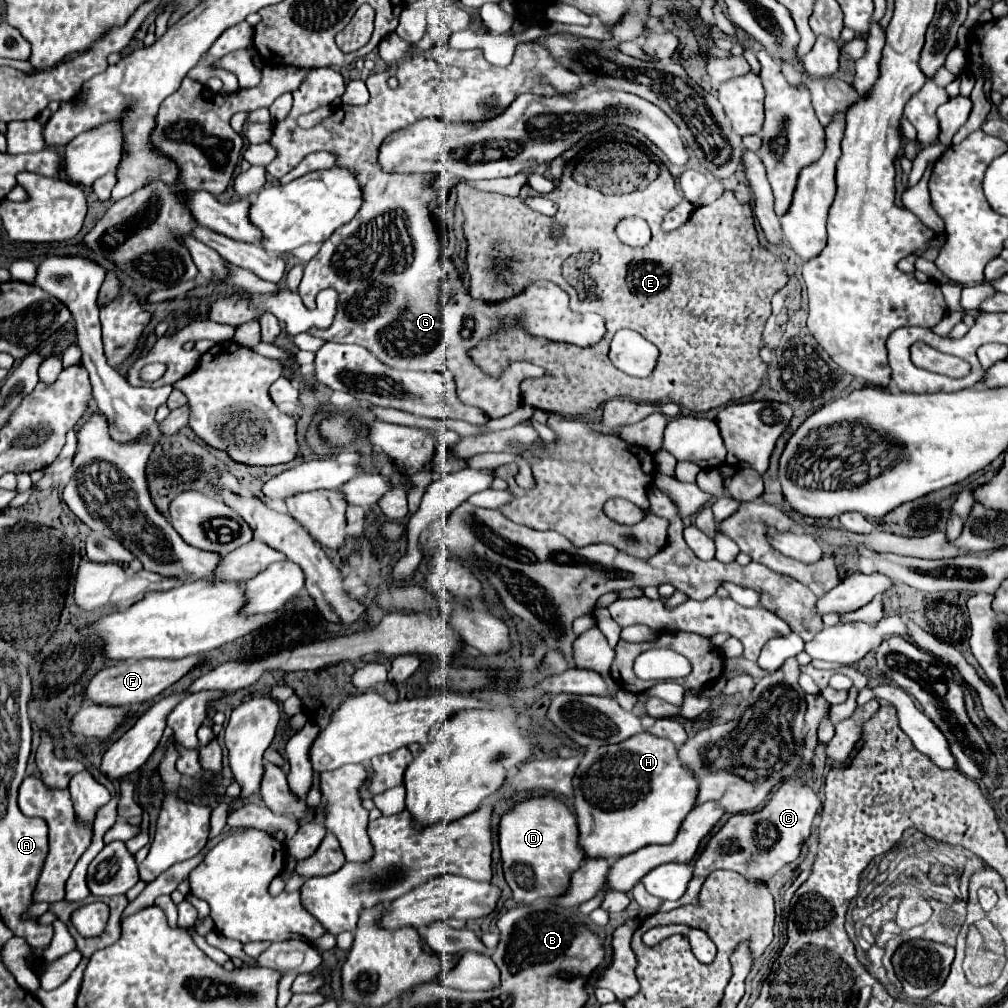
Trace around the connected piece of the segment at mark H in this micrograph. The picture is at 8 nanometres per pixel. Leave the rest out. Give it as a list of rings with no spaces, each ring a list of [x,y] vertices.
[[[639,733],[629,741],[617,745],[605,745],[595,751],[585,751],[585,757],[573,777],[575,789],[575,813],[579,823],[579,843],[583,845],[587,857],[617,859],[629,855],[645,845],[669,843],[677,837],[677,831],[695,807],[699,783],[695,773],[681,763],[677,757],[677,747],[667,739],[655,737],[651,733]]]

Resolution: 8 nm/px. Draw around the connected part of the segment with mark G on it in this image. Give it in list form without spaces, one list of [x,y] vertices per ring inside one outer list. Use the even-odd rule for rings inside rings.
[[[539,43],[517,45],[513,61],[507,67],[495,67],[495,65],[487,63],[481,49],[469,49],[469,51],[447,49],[447,53],[441,55],[441,59],[445,59],[441,63],[459,67],[463,71],[461,79],[449,79],[441,73],[435,51],[437,49],[429,49],[425,53],[415,55],[411,61],[401,63],[395,71],[395,77],[399,79],[397,89],[391,89],[387,85],[389,73],[371,75],[367,79],[367,89],[371,93],[371,99],[367,105],[361,105],[361,107],[339,105],[331,113],[331,117],[327,117],[315,129],[301,129],[301,127],[297,127],[297,115],[309,113],[323,105],[333,105],[333,101],[337,97],[341,97],[345,91],[345,81],[339,71],[329,69],[329,67],[311,69],[309,77],[303,81],[303,85],[297,91],[293,91],[291,113],[287,115],[287,119],[279,121],[273,129],[271,145],[277,149],[279,155],[273,163],[267,165],[267,173],[271,177],[279,179],[285,173],[289,173],[299,161],[302,161],[307,153],[331,151],[331,153],[341,155],[337,161],[337,167],[345,165],[345,167],[355,169],[357,177],[361,181],[361,187],[365,189],[365,205],[361,207],[357,217],[353,217],[353,221],[349,221],[347,225],[339,227],[329,237],[329,241],[325,241],[321,245],[321,251],[317,253],[317,257],[311,259],[305,267],[305,275],[299,285],[299,295],[307,309],[315,307],[315,295],[321,289],[333,287],[339,293],[339,309],[337,309],[337,317],[335,317],[333,325],[329,329],[311,329],[309,333],[323,341],[357,343],[357,345],[369,349],[381,363],[387,363],[395,369],[413,369],[413,371],[449,369],[455,377],[457,395],[461,397],[461,401],[465,401],[465,405],[479,407],[490,418],[497,419],[502,415],[510,414],[511,410],[516,410],[520,406],[519,386],[525,378],[537,378],[545,374],[542,367],[525,361],[512,363],[505,369],[503,377],[497,377],[497,379],[485,375],[479,367],[475,367],[475,363],[467,357],[467,351],[473,345],[477,345],[477,341],[485,339],[493,331],[499,317],[503,317],[507,313],[521,315],[525,329],[533,331],[533,335],[541,335],[552,341],[565,342],[579,347],[591,347],[597,341],[601,341],[601,337],[605,335],[605,321],[603,321],[603,317],[599,317],[595,313],[585,313],[585,315],[573,313],[569,309],[567,293],[551,281],[535,281],[529,287],[525,287],[525,291],[521,291],[519,295],[515,295],[511,299],[495,301],[495,303],[487,303],[483,299],[473,299],[465,289],[451,289],[445,295],[443,293],[445,277],[441,271],[441,259],[443,259],[447,243],[445,243],[445,233],[439,229],[439,225],[433,217],[433,209],[431,209],[431,203],[439,197],[439,193],[435,191],[435,185],[433,185],[435,175],[433,173],[385,173],[377,163],[377,155],[379,155],[381,141],[389,133],[403,129],[407,125],[413,125],[419,119],[437,117],[437,119],[445,119],[447,123],[479,123],[479,121],[499,117],[521,93],[533,93],[533,95],[541,95],[541,97],[551,97],[557,93],[571,93],[581,87],[581,79],[575,73],[571,73],[569,69],[565,69],[563,65],[557,65],[557,61],[553,61],[545,53],[545,49],[541,49]]]

